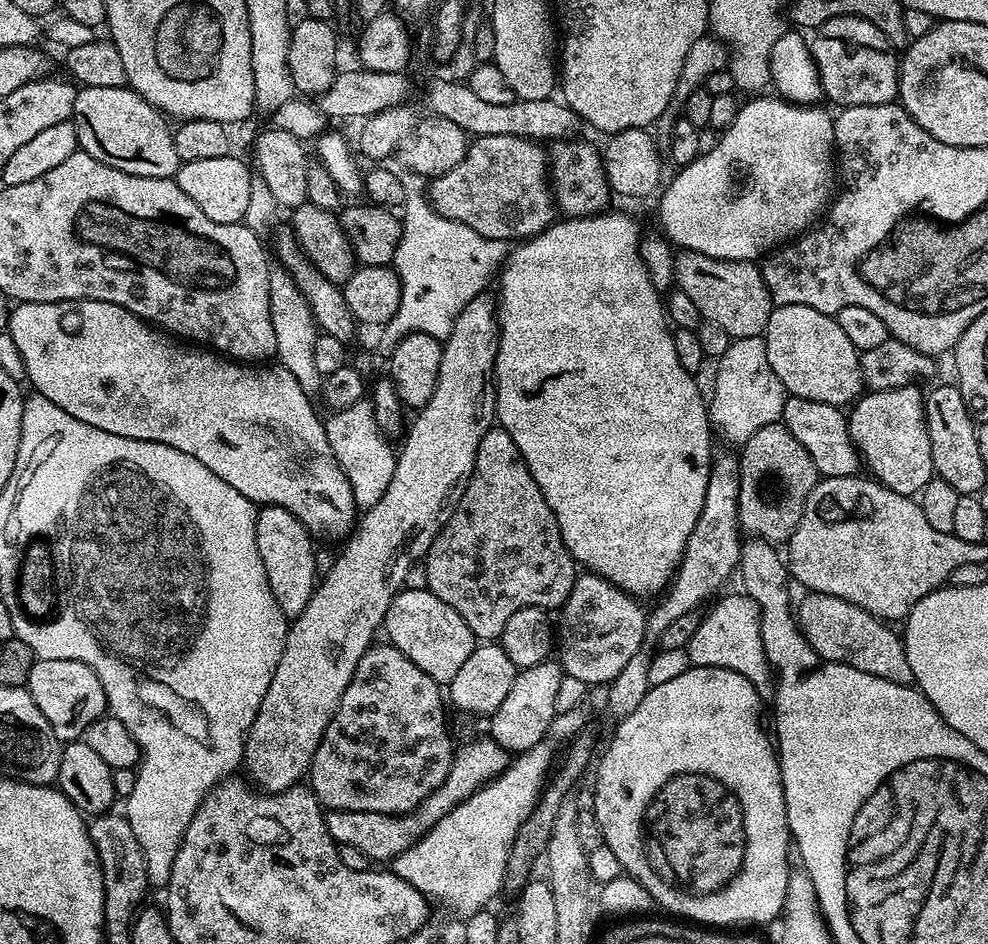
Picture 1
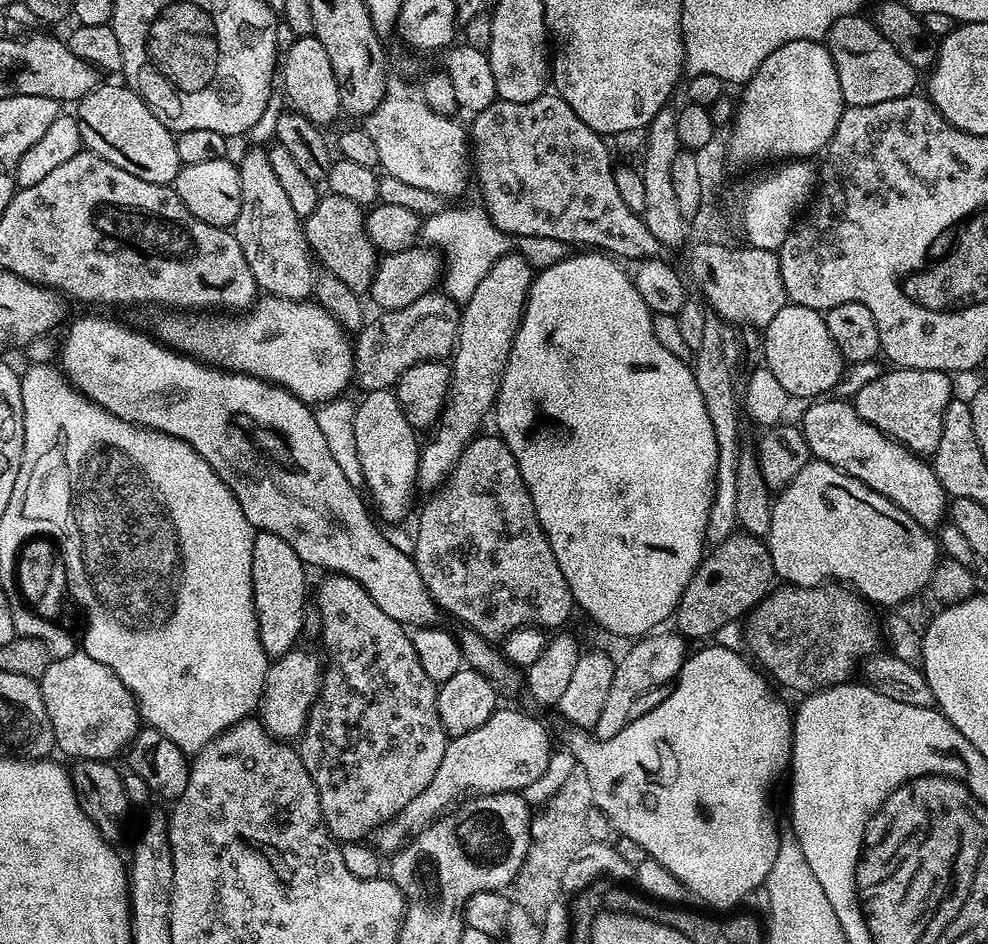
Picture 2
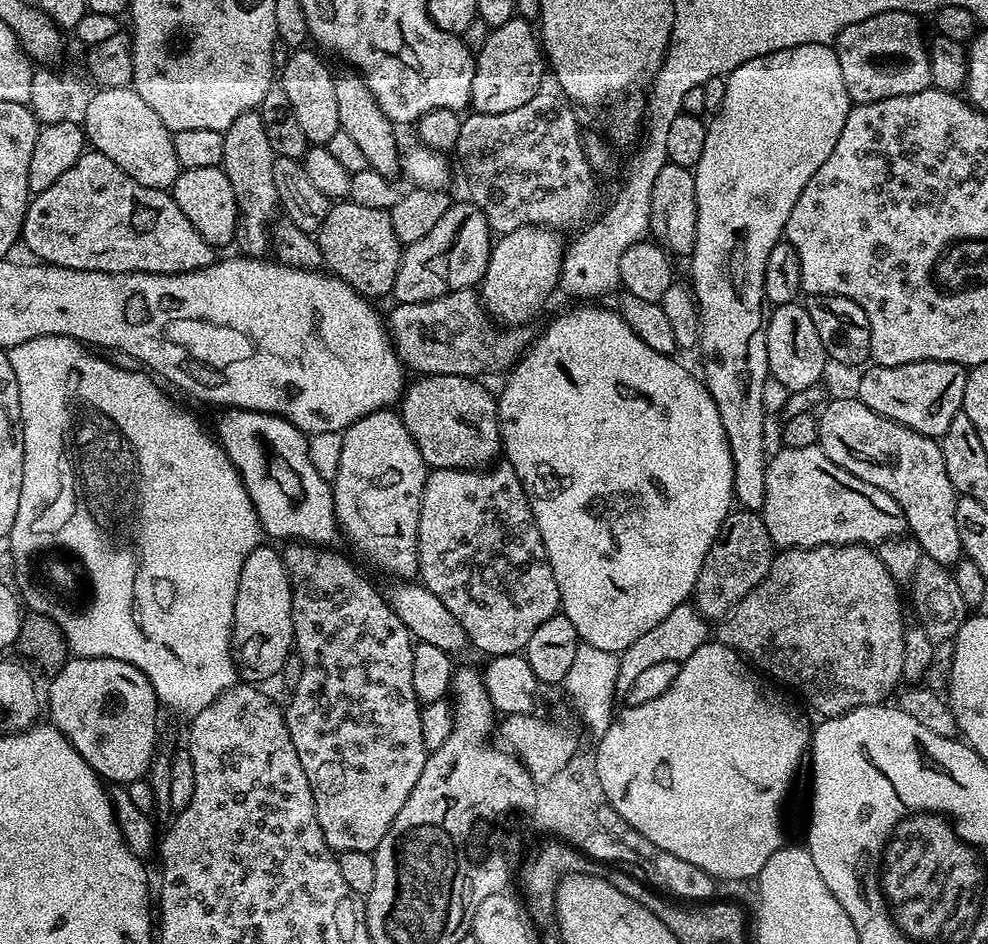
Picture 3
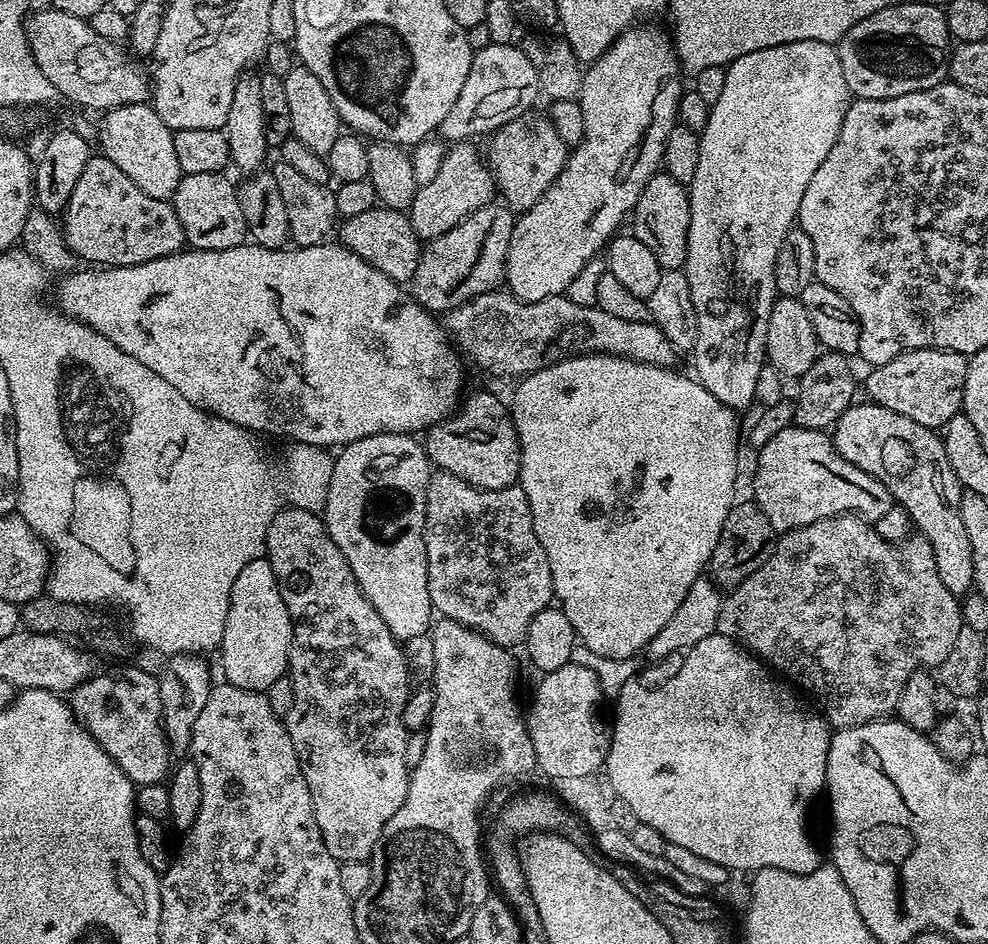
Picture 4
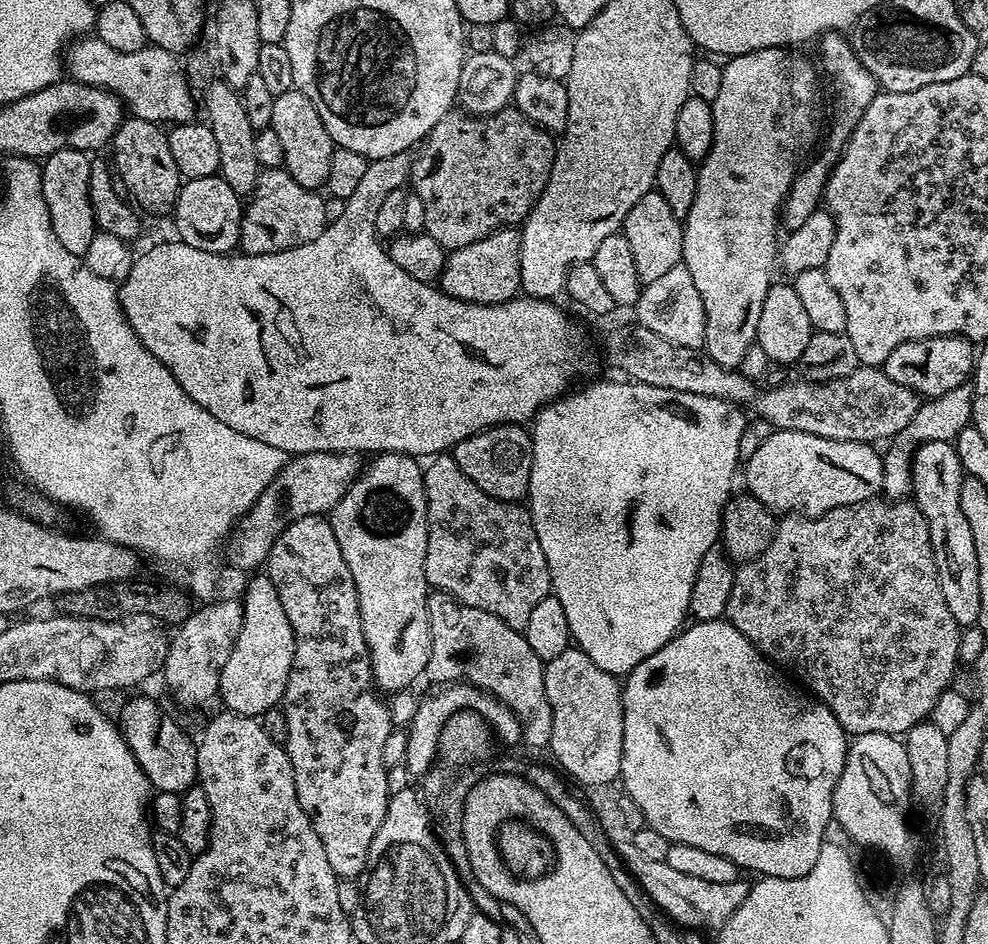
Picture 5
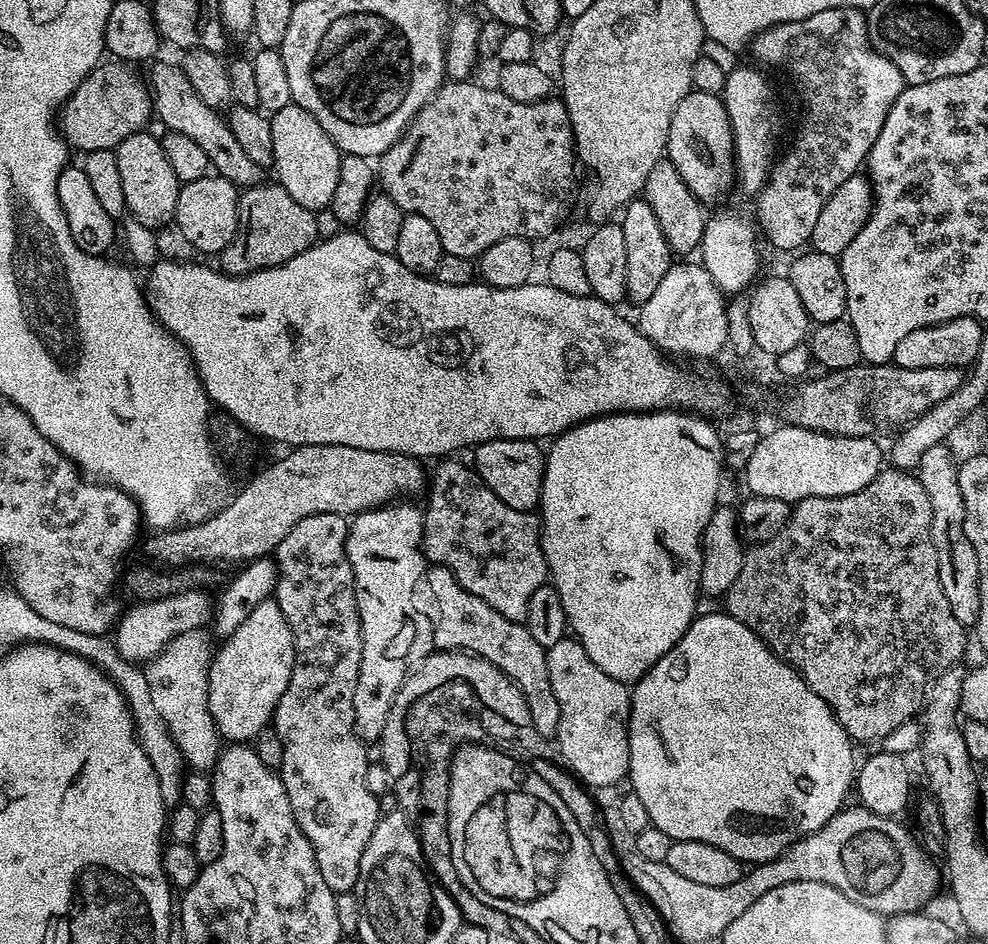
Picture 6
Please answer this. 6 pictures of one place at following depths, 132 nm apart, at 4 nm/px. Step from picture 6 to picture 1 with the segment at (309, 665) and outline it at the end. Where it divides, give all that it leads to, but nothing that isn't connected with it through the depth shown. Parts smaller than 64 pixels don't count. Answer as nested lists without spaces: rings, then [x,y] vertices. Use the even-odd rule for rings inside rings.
[[[389,642],[380,643],[373,643],[372,647],[366,650],[366,654],[362,654],[362,658],[352,675],[350,686],[346,686],[346,694],[342,694],[342,698],[338,702],[338,710],[334,714],[330,726],[326,726],[326,734],[322,734],[322,742],[312,759],[310,787],[316,793],[317,800],[328,810],[358,810],[359,812],[402,816],[406,812],[413,812],[431,792],[438,790],[438,786],[442,786],[442,782],[452,765],[454,743],[452,744],[452,736],[448,733],[448,724],[444,721],[445,701],[442,699],[441,685],[425,671],[420,670],[395,645]]]

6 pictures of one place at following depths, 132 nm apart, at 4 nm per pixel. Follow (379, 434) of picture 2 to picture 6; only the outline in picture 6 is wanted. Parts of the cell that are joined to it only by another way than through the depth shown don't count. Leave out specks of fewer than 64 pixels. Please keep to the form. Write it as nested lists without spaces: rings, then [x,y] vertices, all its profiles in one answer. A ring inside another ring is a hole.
[[[389,502],[378,508],[368,508],[364,512],[355,513],[351,517],[348,526],[348,537],[344,545],[346,546],[346,554],[348,561],[352,567],[354,574],[354,582],[356,583],[356,609],[360,612],[360,637],[362,638],[362,662],[360,663],[360,673],[358,674],[358,682],[354,690],[354,722],[356,723],[356,732],[360,739],[365,742],[379,741],[383,727],[386,726],[386,718],[390,715],[391,704],[394,702],[398,690],[404,684],[408,673],[412,671],[414,665],[427,658],[429,652],[433,651],[432,643],[433,625],[416,624],[416,604],[412,601],[412,591],[416,588],[416,579],[423,577],[426,572],[426,561],[422,551],[422,541],[424,538],[424,514],[419,507],[415,508],[412,502]]]

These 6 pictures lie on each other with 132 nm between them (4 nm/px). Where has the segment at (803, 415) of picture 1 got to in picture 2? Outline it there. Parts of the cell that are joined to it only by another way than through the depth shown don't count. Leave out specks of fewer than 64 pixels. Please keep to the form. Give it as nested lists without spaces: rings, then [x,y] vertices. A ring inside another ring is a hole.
[[[820,398],[805,408],[808,409],[804,412],[804,421],[799,421],[798,427],[815,459],[825,460],[830,466],[870,486],[870,490],[890,498],[923,528],[936,530],[945,523],[950,497],[942,482],[938,482],[935,467],[925,457],[916,455],[905,444],[891,440],[882,430],[870,426],[847,399]]]

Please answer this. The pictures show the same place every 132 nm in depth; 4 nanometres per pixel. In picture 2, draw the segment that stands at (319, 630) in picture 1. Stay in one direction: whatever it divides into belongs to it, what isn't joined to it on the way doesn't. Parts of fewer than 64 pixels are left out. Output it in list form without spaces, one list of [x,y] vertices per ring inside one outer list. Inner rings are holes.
[[[523,255],[503,256],[490,266],[490,274],[482,278],[478,290],[463,301],[460,325],[456,335],[456,347],[450,357],[452,382],[448,385],[448,398],[440,419],[431,429],[432,437],[423,441],[416,483],[421,493],[435,493],[436,489],[451,476],[456,463],[470,441],[481,431],[480,423],[489,419],[496,403],[496,395],[502,382],[502,374],[508,365],[512,340],[528,302],[528,291],[534,279],[534,269]],[[297,646],[286,654],[275,657],[269,663],[264,679],[264,689],[260,695],[258,719],[268,735],[277,742],[292,742],[304,733],[308,712],[320,693],[320,683],[324,677],[322,660],[308,648]]]

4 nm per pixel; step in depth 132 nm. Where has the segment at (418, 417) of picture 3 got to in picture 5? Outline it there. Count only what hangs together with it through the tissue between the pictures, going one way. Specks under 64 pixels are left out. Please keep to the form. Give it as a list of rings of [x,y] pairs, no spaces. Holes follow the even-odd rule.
[[[499,424],[493,428],[483,428],[478,434],[458,442],[450,449],[450,455],[458,470],[462,470],[462,474],[466,474],[478,490],[499,500],[520,502],[527,497],[532,469],[532,437],[527,427]]]

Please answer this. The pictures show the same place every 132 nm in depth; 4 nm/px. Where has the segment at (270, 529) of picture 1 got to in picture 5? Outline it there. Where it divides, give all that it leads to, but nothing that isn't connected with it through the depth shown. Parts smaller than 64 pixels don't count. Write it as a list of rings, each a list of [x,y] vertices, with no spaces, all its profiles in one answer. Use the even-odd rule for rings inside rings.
[[[252,574],[244,588],[242,601],[244,617],[234,642],[233,652],[222,667],[219,699],[224,699],[223,707],[229,712],[243,716],[260,718],[264,712],[277,707],[283,701],[286,682],[294,662],[294,630],[286,610],[282,610],[282,601],[278,599],[278,590],[267,574]]]

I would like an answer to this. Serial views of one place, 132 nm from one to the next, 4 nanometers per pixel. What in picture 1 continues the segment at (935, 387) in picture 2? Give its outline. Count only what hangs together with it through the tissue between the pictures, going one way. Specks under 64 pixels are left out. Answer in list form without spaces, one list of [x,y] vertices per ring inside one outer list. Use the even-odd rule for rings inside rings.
[[[911,386],[881,392],[869,391],[852,404],[847,413],[848,437],[854,442],[856,451],[859,452],[863,467],[872,471],[869,472],[871,479],[898,494],[910,497],[919,494],[926,486],[926,482],[930,482],[934,478],[932,471],[934,458],[930,454],[930,434],[924,413],[926,396],[923,391],[920,393],[918,389],[920,388]]]

